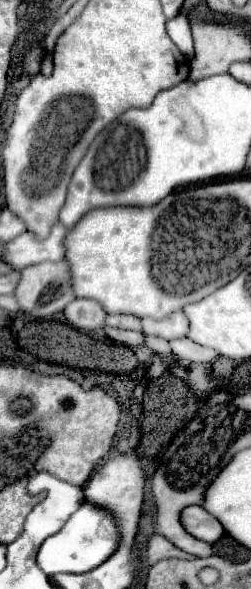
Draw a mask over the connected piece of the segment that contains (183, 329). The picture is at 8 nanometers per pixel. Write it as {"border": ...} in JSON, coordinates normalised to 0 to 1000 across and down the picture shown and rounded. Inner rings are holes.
{"border":[[[693,530],[669,540],[645,543],[614,543],[614,540],[574,540],[566,543],[566,564],[574,567],[606,567],[606,570],[637,570],[661,577],[693,577],[693,574],[733,574],[757,560],[757,547],[741,540],[741,533]]]}

